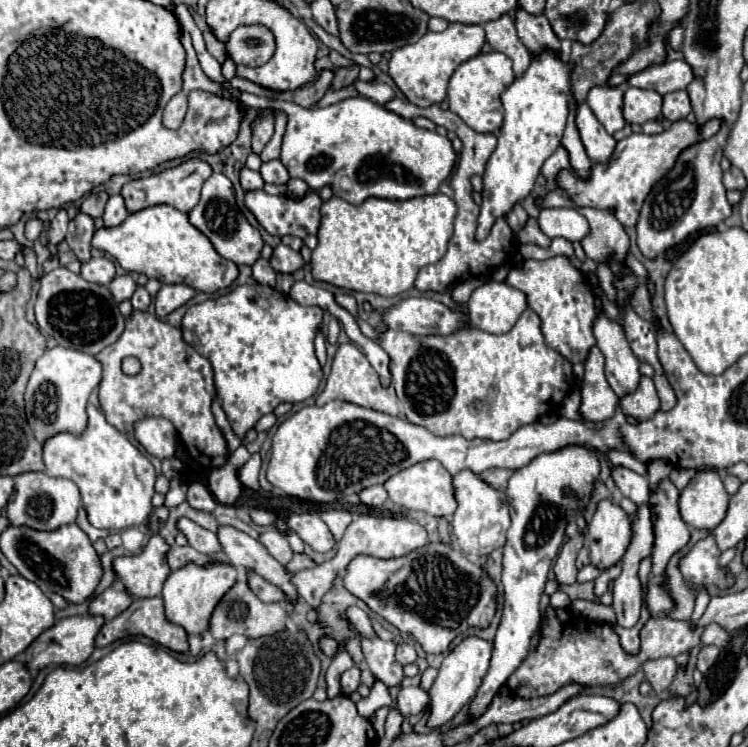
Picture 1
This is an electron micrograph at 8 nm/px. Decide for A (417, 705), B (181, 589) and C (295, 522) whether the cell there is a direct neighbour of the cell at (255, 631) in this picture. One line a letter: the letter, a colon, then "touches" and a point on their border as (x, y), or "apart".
A: apart
B: touches (219, 602)
C: apart

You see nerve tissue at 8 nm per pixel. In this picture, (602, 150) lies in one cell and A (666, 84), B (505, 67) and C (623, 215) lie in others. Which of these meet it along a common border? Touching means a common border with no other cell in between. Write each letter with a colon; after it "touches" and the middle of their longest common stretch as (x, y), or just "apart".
A: apart
B: apart
C: touches (609, 157)

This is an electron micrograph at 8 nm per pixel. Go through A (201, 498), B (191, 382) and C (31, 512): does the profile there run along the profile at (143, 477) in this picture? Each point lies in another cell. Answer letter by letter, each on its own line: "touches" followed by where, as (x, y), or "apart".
A: apart
B: touches (111, 424)
C: touches (69, 480)

